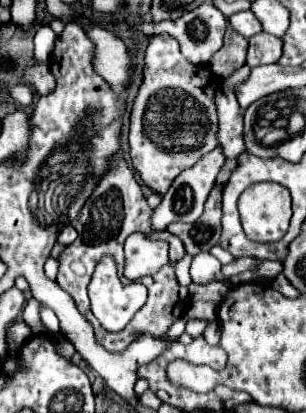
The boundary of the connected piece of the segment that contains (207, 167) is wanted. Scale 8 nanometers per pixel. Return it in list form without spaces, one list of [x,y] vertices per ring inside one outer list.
[[[214,149],[210,153],[206,153],[194,167],[182,171],[182,175],[178,175],[178,179],[174,179],[174,183],[170,185],[170,191],[164,195],[162,203],[154,209],[154,215],[152,215],[152,223],[156,229],[166,229],[168,223],[174,223],[174,221],[198,221],[202,217],[202,211],[204,211],[204,203],[214,187],[214,181],[216,181],[216,175],[220,171],[220,167],[224,165],[224,155],[220,149]]]

